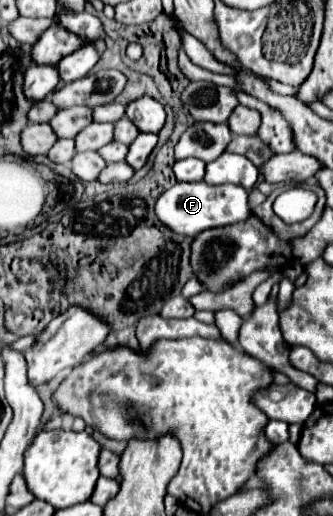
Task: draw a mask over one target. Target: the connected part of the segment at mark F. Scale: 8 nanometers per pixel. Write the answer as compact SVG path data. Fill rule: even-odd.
M176 182L156 202L156 216L174 232L204 232L244 222L250 216L248 192L236 184L212 186L206 182Z

